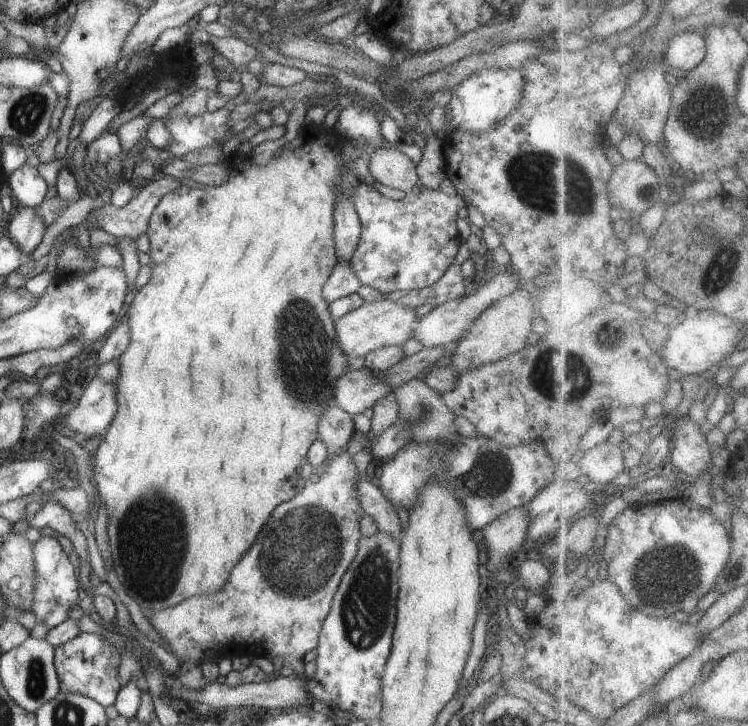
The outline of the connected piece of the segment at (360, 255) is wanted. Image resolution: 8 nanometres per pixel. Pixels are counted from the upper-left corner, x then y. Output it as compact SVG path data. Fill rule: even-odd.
M360 183L352 192L352 204L362 226L360 244L350 258L350 268L356 272L360 284L391 294L394 291L418 290L438 282L446 270L455 263L455 257L460 247L461 236L457 228L457 213L461 210L462 198L456 194L449 196L443 191L430 190L422 184L408 192L402 200L386 198L372 186Z

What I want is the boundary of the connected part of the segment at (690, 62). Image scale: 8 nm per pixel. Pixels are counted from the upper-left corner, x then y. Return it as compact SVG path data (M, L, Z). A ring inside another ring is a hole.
M684 32L672 38L667 62L670 66L686 71L695 70L708 55L708 42L700 32Z

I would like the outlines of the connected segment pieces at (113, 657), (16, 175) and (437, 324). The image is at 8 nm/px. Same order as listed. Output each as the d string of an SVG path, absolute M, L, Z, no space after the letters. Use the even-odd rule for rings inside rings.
M80 633L76 638L62 643L55 649L54 657L59 690L87 696L105 707L114 704L122 688L118 681L121 654L114 645L93 633Z
M24 164L18 170L14 170L8 176L6 185L12 191L11 197L18 200L20 209L24 206L37 208L45 200L48 192L46 180L40 176L37 168L32 168L30 164Z
M501 271L497 276L491 280L486 279L486 282L478 288L472 289L474 283L471 283L469 293L464 298L458 300L450 300L438 307L435 307L426 316L418 318L414 332L410 339L417 340L423 348L436 348L436 346L448 346L448 344L457 344L470 330L470 326L474 324L474 320L494 302L498 302L500 298L505 298L515 292L518 288L518 277L510 271Z

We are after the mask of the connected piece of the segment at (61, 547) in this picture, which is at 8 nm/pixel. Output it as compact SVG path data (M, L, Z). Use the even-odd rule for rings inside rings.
M48 532L38 542L32 543L37 578L35 584L34 602L31 611L38 623L43 623L48 629L57 627L68 619L68 614L78 604L78 589L80 588L74 575L72 562L68 559L67 545L58 535Z

